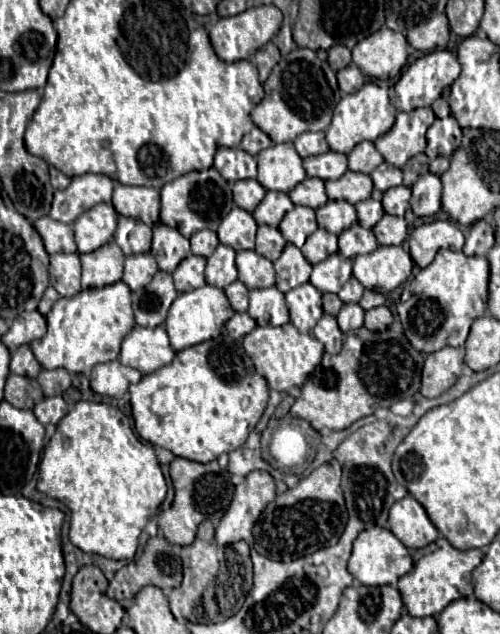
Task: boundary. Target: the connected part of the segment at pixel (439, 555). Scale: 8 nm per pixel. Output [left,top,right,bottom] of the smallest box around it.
[398,537,484,617]

